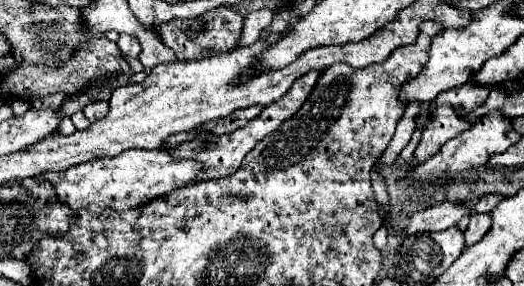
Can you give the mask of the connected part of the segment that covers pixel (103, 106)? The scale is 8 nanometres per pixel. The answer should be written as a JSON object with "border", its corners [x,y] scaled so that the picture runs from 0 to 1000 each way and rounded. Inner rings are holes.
{"border":[[[177,353],[158,381],[158,395],[174,430],[181,430],[181,423],[197,416],[208,395],[208,360],[204,353]]]}

